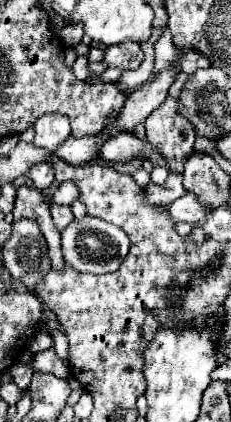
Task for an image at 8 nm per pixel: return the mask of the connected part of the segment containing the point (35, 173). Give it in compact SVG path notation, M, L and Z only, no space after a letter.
M38 163L28 171L28 179L36 189L46 189L54 181L54 169L48 163Z

